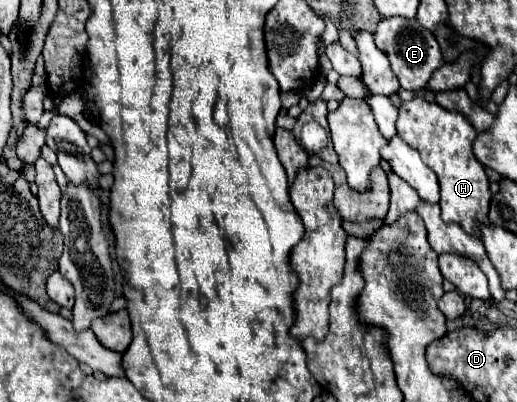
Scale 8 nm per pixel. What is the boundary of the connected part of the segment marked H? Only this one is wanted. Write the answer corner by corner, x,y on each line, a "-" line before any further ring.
416,96
408,102
402,102
398,108
398,136
418,148
424,164
432,168
438,176
442,198
442,220
444,222
456,222
466,232
480,236
478,228
478,216
488,214
490,204
490,182
486,176
486,166
476,160
472,152
472,140
478,136
476,128
466,120
466,116
458,112
450,112
440,108
436,102
428,102
422,96

